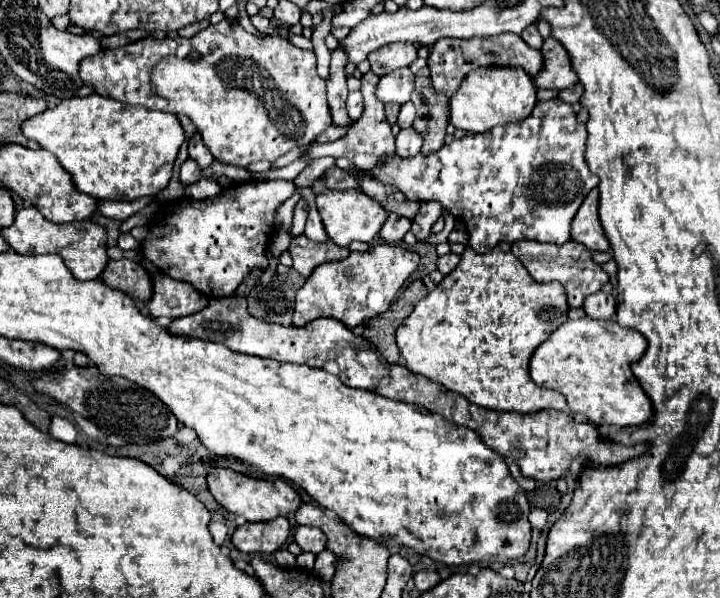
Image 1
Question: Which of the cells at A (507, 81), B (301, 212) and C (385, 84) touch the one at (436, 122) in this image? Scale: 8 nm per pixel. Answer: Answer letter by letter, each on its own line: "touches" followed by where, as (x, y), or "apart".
A: touches (449, 111)
B: apart
C: touches (414, 86)

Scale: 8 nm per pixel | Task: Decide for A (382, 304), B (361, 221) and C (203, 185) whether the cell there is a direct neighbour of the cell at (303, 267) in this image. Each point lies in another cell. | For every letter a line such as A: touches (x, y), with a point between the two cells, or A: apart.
A: touches (328, 261)
B: touches (337, 243)
C: apart

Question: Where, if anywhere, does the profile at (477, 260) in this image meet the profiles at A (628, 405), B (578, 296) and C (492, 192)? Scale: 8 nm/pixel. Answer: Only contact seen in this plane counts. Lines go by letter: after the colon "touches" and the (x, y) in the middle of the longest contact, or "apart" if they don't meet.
A: touches (529, 363)
B: touches (541, 282)
C: touches (481, 253)

